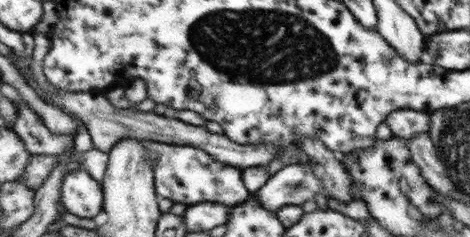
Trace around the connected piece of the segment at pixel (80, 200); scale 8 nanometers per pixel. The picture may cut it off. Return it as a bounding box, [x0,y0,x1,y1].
[63,167,104,217]

